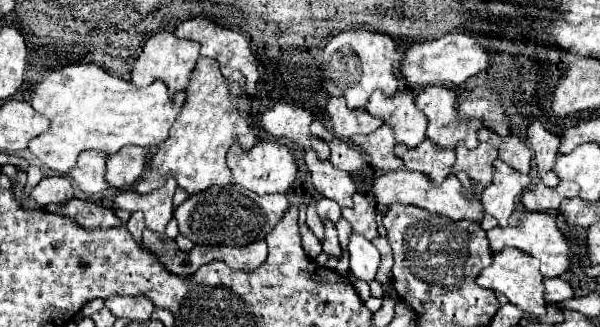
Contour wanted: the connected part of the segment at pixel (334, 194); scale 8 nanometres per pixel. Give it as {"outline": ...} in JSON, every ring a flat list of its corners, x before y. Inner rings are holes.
{"outline":[[306,151,304,161,312,175,312,185,320,197,328,197,340,207,352,207,352,195,356,193,356,185,346,171,336,171,328,161,320,163,314,151]]}

